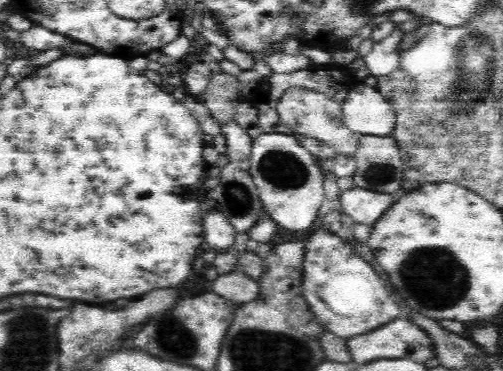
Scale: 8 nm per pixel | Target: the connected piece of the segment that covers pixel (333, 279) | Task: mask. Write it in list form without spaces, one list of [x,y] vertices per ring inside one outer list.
[[[314,231],[303,253],[303,296],[326,331],[338,337],[355,337],[386,325],[394,318],[404,318],[406,310],[393,298],[390,281],[378,273],[356,246],[342,241],[330,231]]]

